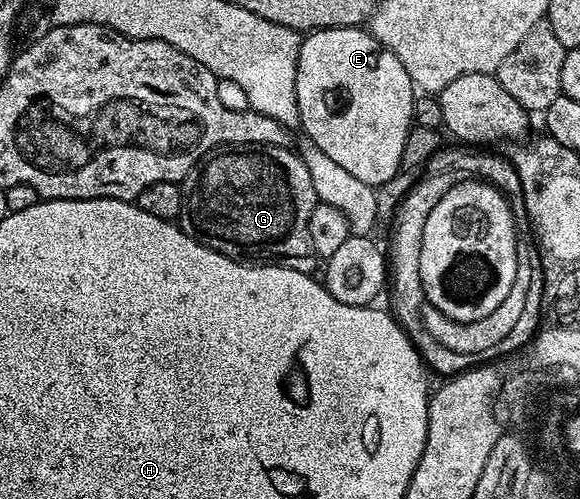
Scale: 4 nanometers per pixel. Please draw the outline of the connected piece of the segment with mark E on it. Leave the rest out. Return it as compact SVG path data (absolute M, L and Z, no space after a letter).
M359 26L321 27L319 31L313 31L303 36L300 44L300 56L298 57L298 69L296 70L296 105L300 114L299 130L302 129L308 134L305 135L307 142L318 145L318 149L322 149L322 153L326 153L326 157L331 157L336 164L342 165L342 169L346 169L354 177L358 177L358 181L366 181L366 185L377 188L400 172L402 169L400 159L405 158L404 146L408 140L408 133L414 126L413 102L414 86L410 75L403 68L402 62L395 56L394 52L384 48L367 30L361 29Z

